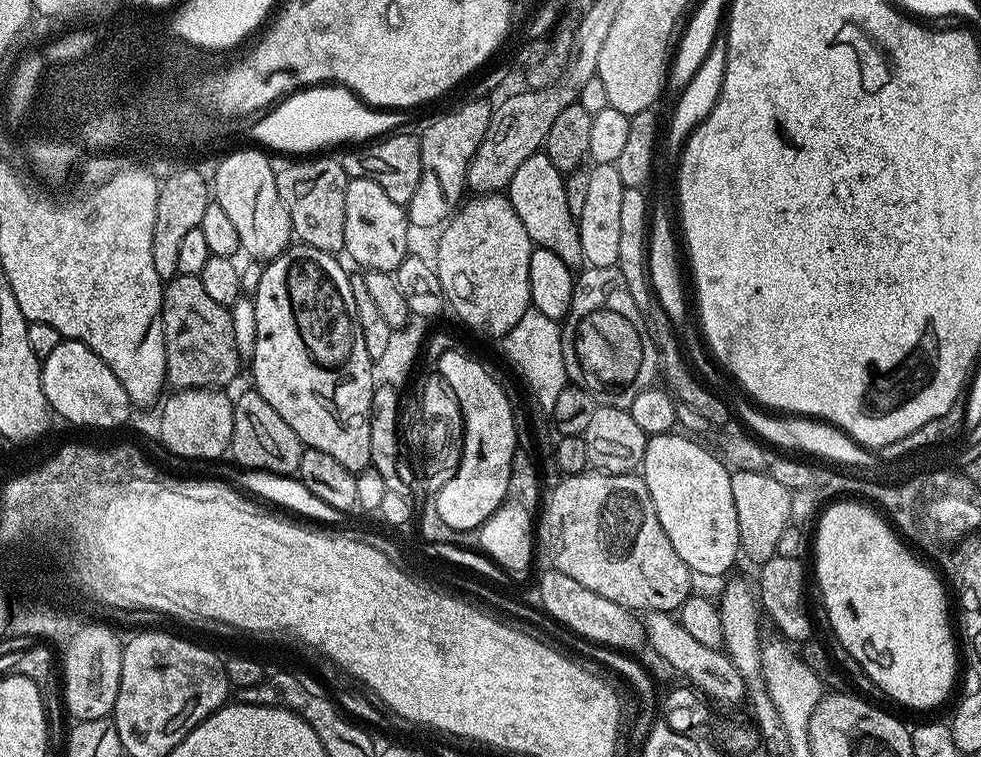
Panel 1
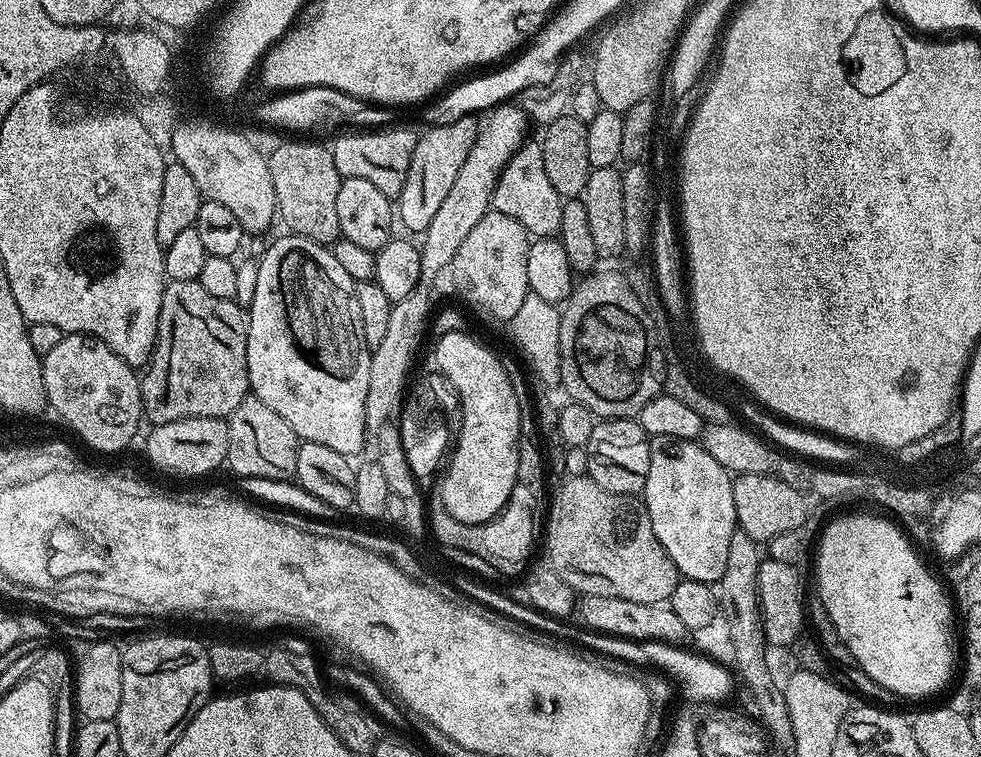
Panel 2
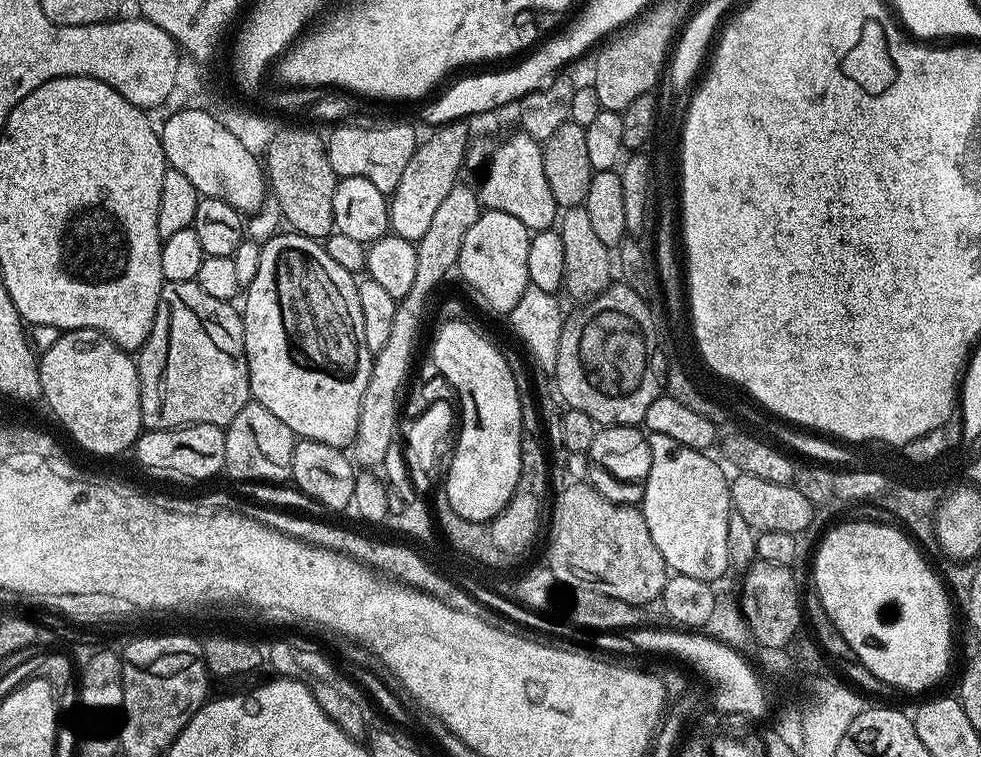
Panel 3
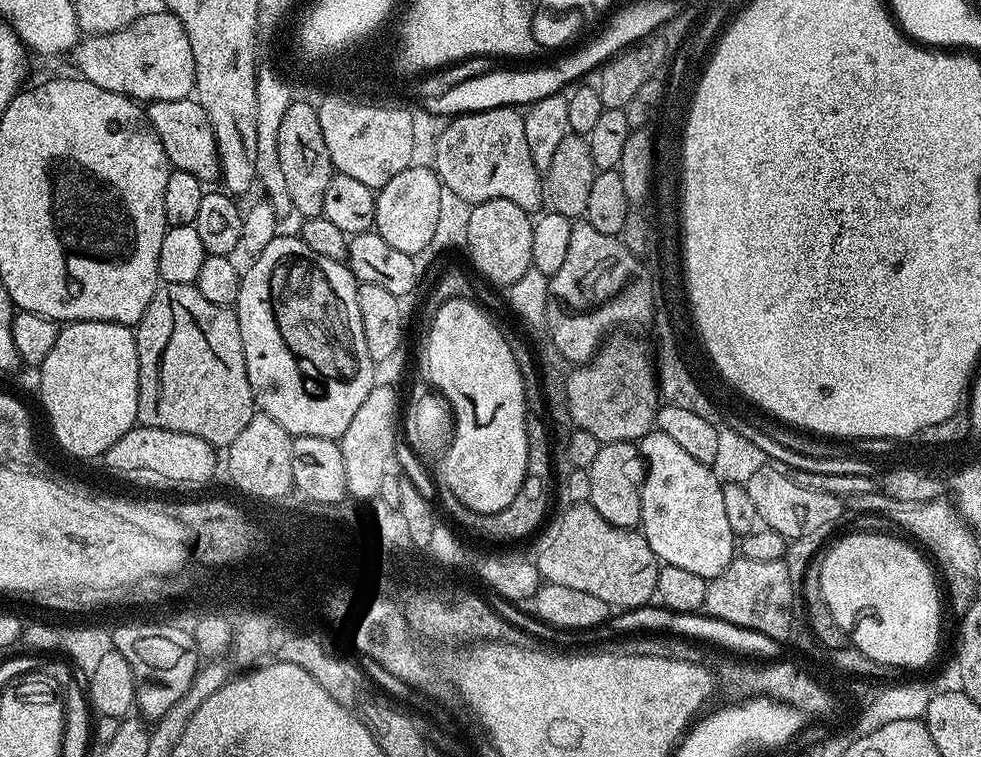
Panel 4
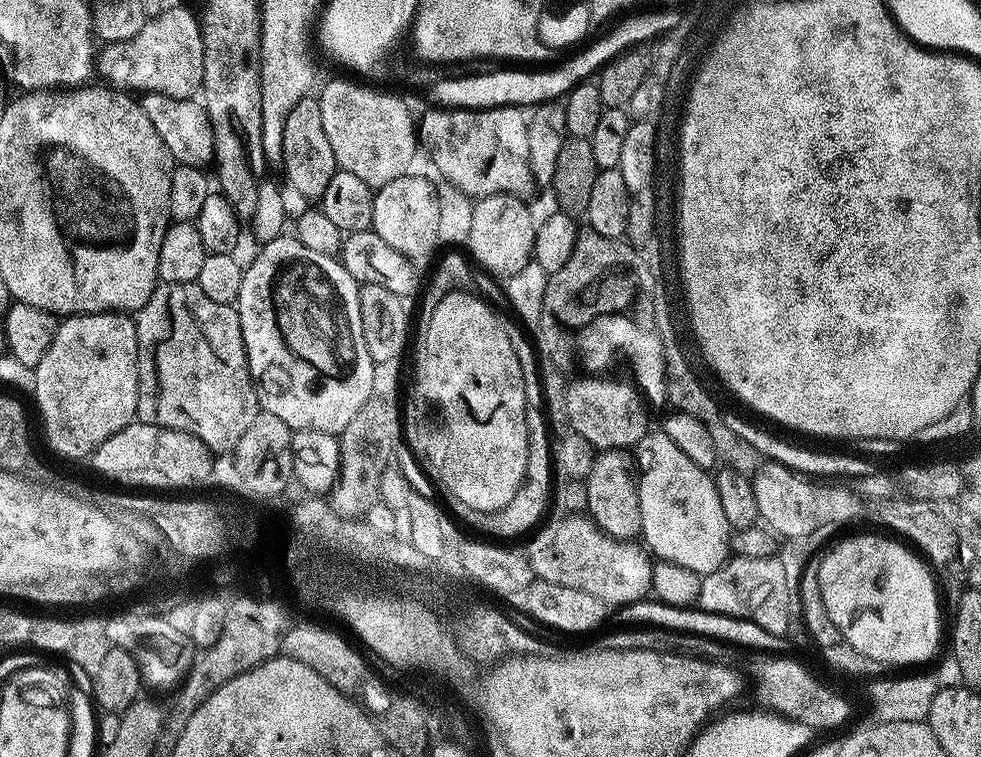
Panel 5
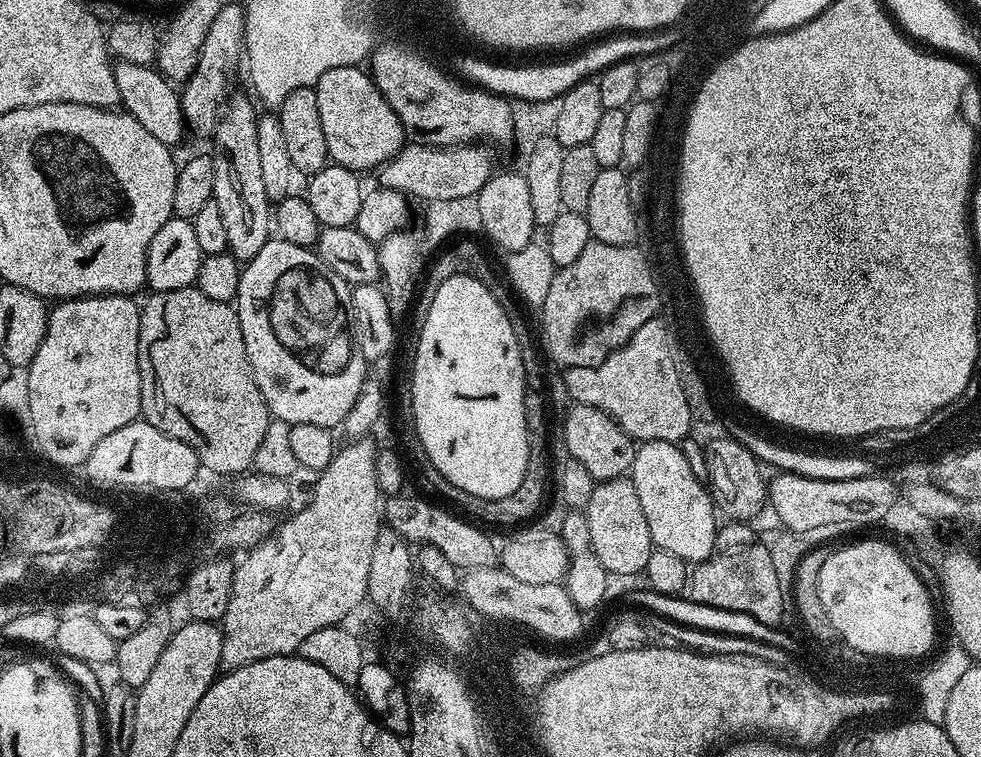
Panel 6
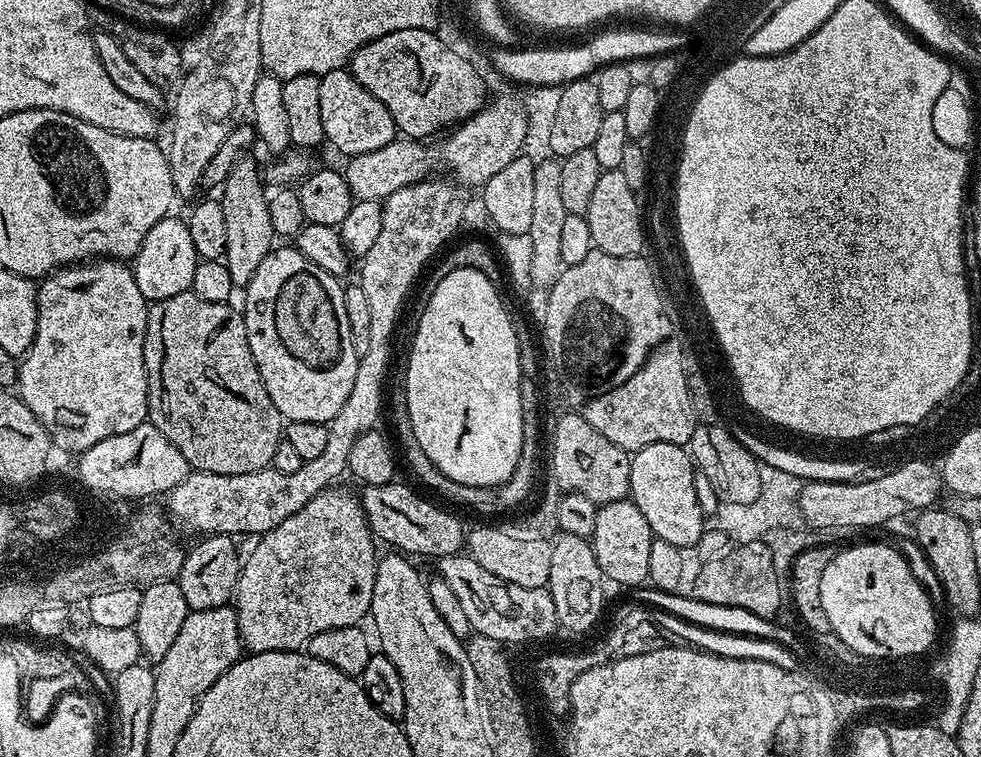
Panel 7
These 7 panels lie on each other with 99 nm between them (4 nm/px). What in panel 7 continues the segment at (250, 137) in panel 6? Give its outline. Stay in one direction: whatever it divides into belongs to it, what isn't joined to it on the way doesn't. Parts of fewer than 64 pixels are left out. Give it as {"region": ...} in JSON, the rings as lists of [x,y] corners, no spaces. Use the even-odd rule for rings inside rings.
{"region":[[[247,159],[236,161],[218,196],[222,214],[226,217],[226,250],[223,262],[230,270],[230,278],[236,286],[247,286],[250,278],[254,278],[254,270],[258,270],[262,258],[266,258],[266,254],[274,247],[274,233],[268,210],[269,193],[264,192],[266,184],[258,164],[256,168],[255,162]]]}

